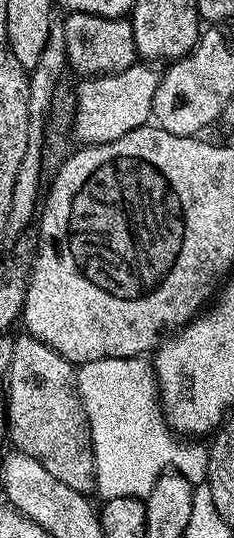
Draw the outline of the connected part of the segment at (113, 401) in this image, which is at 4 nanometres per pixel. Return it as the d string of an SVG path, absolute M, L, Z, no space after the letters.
M112 357L77 369L78 391L90 423L96 496L146 498L162 473L172 470L201 483L209 472L209 450L197 439L182 439L170 429L161 412L154 366L141 357Z

